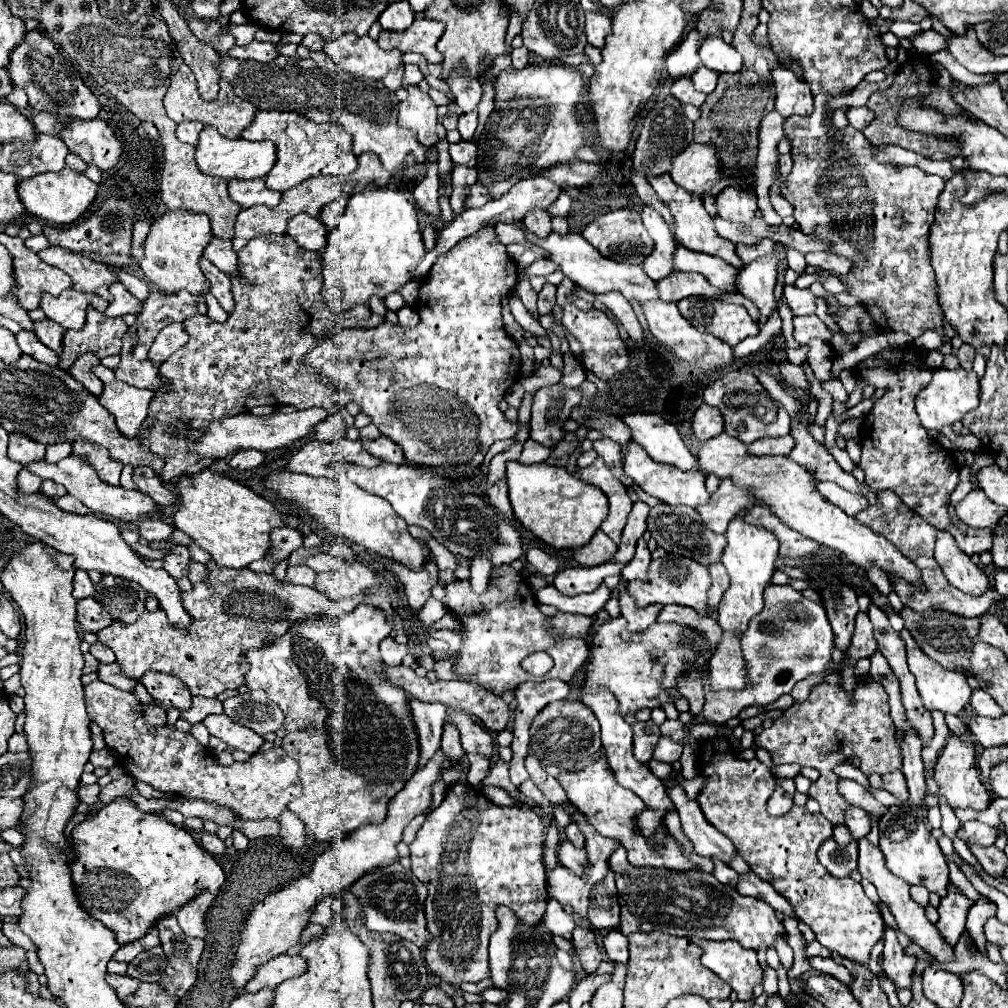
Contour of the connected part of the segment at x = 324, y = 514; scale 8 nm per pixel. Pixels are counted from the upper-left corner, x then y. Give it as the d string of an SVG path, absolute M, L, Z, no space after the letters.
M272 471L264 479L264 485L270 491L278 491L280 499L294 503L298 509L308 511L322 527L342 535L350 543L358 543L368 551L392 559L394 563L410 567L412 571L422 571L422 567L426 567L430 559L428 547L422 547L422 543L408 533L406 521L390 507L386 499L370 495L350 481L332 481L290 471Z

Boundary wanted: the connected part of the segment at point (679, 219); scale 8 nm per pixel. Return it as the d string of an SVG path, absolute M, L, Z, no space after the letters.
M662 175L662 177L658 178L648 177L648 181L658 195L658 198L662 199L664 203L668 203L668 207L670 207L674 219L676 219L672 231L674 231L674 235L680 239L680 243L682 243L686 249L722 257L724 261L728 261L728 263L734 265L736 269L742 269L742 267L744 267L742 259L736 255L736 245L734 245L732 241L728 241L728 239L718 237L718 233L714 231L712 217L710 217L708 211L704 209L704 203L702 203L702 197L700 197L700 195L690 195L690 191L682 191L682 187L678 187L678 185L670 179L670 175Z

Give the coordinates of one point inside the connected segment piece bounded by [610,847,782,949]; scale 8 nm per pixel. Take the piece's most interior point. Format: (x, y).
(682, 903)

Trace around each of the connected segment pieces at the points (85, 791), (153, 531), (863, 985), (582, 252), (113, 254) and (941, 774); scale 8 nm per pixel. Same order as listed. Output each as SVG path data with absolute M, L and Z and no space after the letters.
M94 783L94 785L80 785L80 799L82 803L88 803L88 805L94 805L98 801L98 795L100 795L100 785Z
M144 519L142 523L138 523L138 535L146 541L166 541L172 531L174 527L160 519Z
M832 951L830 955L832 955L832 959L834 959L836 963L842 963L844 967L848 967L848 969L852 971L852 975L854 975L852 993L854 993L854 997L856 997L860 1003L878 1003L878 1005L888 1003L888 997L886 997L886 993L882 991L878 977L876 977L868 967L864 967L864 965L852 961L852 959L840 957L840 955L834 953L834 951Z
M526 231L528 241L532 241L534 245L544 247L546 251L552 253L552 261L558 263L564 271L566 277L570 277L574 283L578 283L580 287L584 287L590 293L610 293L610 291L620 291L628 301L650 301L650 299L658 299L658 289L656 289L656 281L652 281L646 271L642 269L642 265L630 265L630 263L618 263L612 259L606 259L602 253L596 251L596 247L592 247L590 243L586 243L586 239L582 239L580 233L568 233L568 235L558 235L558 233L550 233L546 239L538 239L532 233Z
M110 197L100 209L96 209L90 217L70 225L70 227L54 227L46 223L42 227L42 233L54 247L62 247L72 253L82 253L92 261L104 263L104 265L114 265L114 267L124 267L132 261L130 257L130 245L132 245L132 223L134 223L134 209L130 207L128 201Z
M948 739L946 747L938 755L936 763L936 775L934 779L938 781L944 797L948 799L950 807L970 807L976 811L982 811L990 805L990 793L982 785L976 769L976 745L966 739Z

